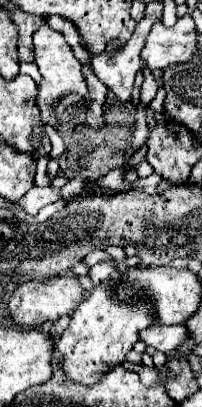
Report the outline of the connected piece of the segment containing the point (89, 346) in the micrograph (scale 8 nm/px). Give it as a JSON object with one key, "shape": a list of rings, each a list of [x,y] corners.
{"shape":[[[106,280],[92,290],[92,294],[74,310],[70,326],[62,332],[55,344],[56,352],[62,354],[60,368],[64,374],[84,386],[96,384],[110,368],[122,364],[128,350],[132,350],[132,346],[138,342],[138,332],[154,324],[152,310],[148,306],[118,304],[112,298],[114,288],[110,286],[112,282]]]}

